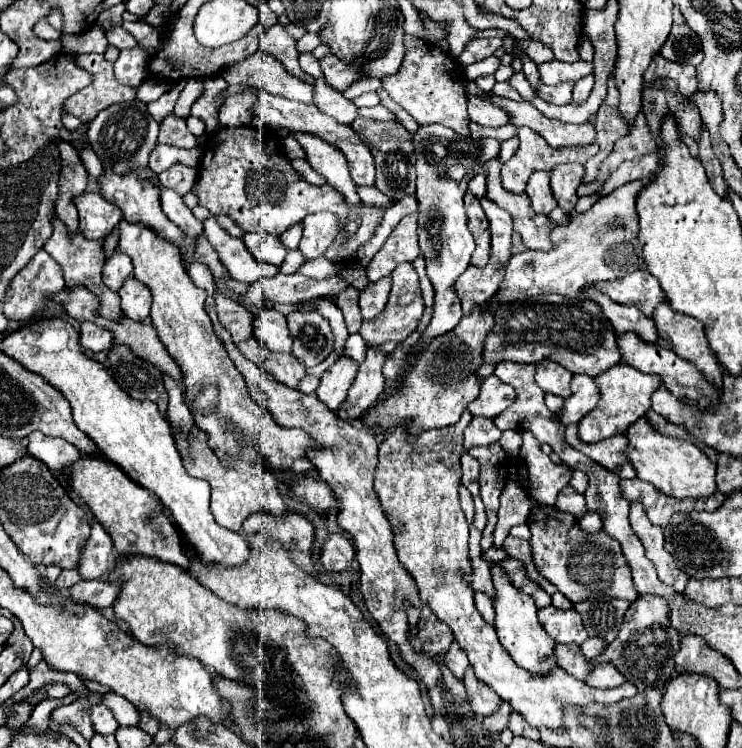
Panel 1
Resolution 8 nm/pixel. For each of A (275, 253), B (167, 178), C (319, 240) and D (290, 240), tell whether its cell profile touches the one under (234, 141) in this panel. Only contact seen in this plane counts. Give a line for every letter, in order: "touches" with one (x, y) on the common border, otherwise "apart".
A: touches (262, 232)
B: touches (196, 178)
C: touches (325, 211)
D: touches (289, 227)

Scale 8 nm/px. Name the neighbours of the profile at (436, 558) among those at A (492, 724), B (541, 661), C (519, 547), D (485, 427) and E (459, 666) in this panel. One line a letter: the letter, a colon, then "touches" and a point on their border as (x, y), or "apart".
A: touches (509, 704)
B: touches (513, 658)
C: apart
D: touches (462, 438)
E: touches (463, 651)

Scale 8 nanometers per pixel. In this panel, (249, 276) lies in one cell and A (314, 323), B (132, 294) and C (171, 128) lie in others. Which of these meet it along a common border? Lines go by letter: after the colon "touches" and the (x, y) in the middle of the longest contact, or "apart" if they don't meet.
A: apart
B: apart
C: apart

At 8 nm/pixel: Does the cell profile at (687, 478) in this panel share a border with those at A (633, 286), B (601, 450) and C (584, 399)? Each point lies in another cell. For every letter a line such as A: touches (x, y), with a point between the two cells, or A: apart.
A: apart
B: touches (628, 455)
C: apart

